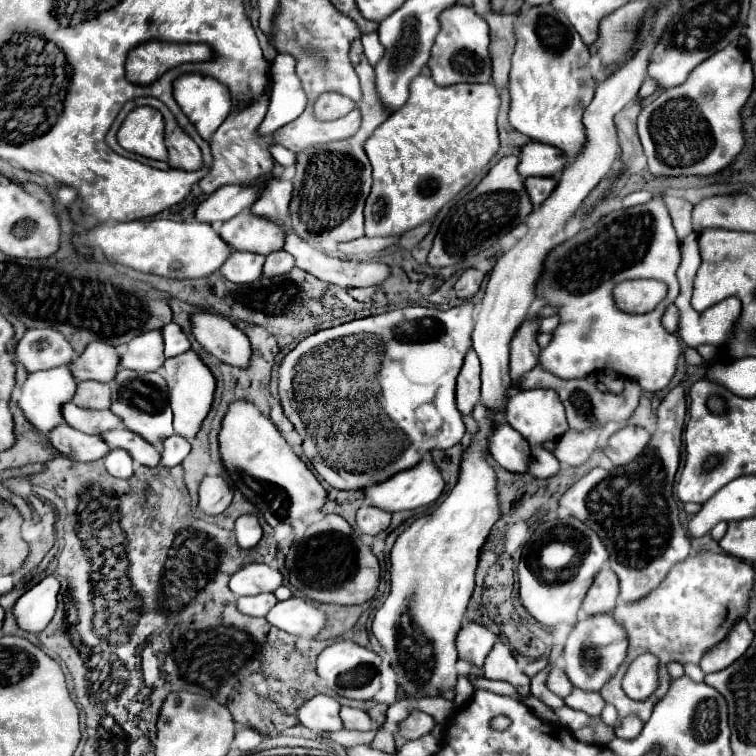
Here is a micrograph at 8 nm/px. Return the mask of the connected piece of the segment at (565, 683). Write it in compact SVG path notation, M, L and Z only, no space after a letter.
M553 667L553 669L551 669L551 673L549 673L549 677L547 677L547 687L549 687L553 693L557 693L559 697L567 697L567 695L571 695L571 691L575 689L561 667Z

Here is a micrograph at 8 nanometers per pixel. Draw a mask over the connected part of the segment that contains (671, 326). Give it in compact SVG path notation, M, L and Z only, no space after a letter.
M671 305L665 315L663 315L663 327L669 331L669 333L675 333L677 327L679 327L679 309L675 305Z

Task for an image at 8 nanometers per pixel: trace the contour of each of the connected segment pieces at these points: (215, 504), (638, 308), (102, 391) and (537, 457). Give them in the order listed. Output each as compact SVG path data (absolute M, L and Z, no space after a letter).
M205 477L199 485L199 509L205 515L219 515L229 507L233 493L223 477Z
M657 279L621 281L613 289L615 305L627 313L649 313L667 295L667 285Z
M83 381L83 383L77 383L73 403L83 409L109 409L111 405L109 397L111 397L111 389L107 383Z
M533 447L531 459L529 459L529 473L533 477L547 479L547 477L557 475L559 469L561 469L561 463L557 461L557 457L551 451L547 451L543 447Z

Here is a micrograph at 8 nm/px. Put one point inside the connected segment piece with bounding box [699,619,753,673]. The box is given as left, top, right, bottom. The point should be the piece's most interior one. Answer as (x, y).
(735, 644)

